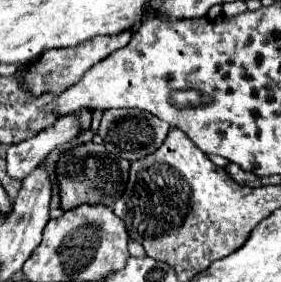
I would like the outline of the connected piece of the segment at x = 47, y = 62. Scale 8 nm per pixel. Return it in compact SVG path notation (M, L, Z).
M121 32L121 36L99 36L97 40L87 40L85 44L77 44L77 48L53 48L49 52L43 52L39 60L23 74L23 88L33 94L43 92L65 92L69 86L77 84L81 76L97 62L107 58L111 52L127 46L131 40L131 32Z

